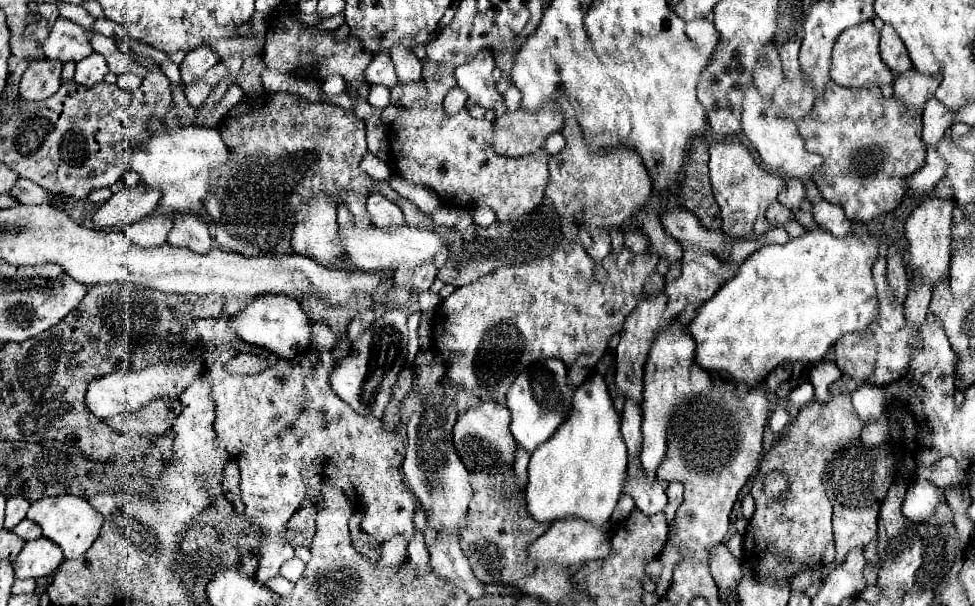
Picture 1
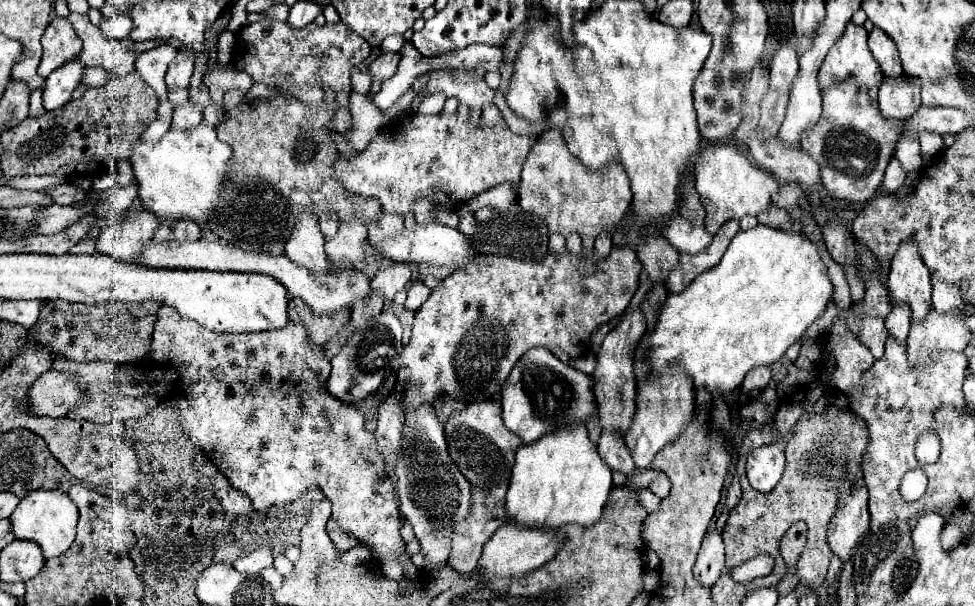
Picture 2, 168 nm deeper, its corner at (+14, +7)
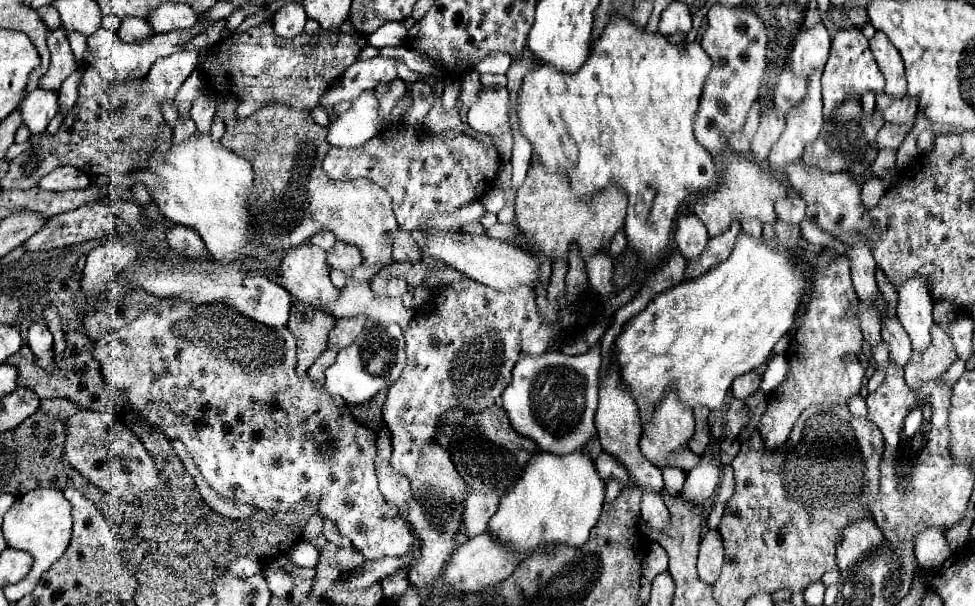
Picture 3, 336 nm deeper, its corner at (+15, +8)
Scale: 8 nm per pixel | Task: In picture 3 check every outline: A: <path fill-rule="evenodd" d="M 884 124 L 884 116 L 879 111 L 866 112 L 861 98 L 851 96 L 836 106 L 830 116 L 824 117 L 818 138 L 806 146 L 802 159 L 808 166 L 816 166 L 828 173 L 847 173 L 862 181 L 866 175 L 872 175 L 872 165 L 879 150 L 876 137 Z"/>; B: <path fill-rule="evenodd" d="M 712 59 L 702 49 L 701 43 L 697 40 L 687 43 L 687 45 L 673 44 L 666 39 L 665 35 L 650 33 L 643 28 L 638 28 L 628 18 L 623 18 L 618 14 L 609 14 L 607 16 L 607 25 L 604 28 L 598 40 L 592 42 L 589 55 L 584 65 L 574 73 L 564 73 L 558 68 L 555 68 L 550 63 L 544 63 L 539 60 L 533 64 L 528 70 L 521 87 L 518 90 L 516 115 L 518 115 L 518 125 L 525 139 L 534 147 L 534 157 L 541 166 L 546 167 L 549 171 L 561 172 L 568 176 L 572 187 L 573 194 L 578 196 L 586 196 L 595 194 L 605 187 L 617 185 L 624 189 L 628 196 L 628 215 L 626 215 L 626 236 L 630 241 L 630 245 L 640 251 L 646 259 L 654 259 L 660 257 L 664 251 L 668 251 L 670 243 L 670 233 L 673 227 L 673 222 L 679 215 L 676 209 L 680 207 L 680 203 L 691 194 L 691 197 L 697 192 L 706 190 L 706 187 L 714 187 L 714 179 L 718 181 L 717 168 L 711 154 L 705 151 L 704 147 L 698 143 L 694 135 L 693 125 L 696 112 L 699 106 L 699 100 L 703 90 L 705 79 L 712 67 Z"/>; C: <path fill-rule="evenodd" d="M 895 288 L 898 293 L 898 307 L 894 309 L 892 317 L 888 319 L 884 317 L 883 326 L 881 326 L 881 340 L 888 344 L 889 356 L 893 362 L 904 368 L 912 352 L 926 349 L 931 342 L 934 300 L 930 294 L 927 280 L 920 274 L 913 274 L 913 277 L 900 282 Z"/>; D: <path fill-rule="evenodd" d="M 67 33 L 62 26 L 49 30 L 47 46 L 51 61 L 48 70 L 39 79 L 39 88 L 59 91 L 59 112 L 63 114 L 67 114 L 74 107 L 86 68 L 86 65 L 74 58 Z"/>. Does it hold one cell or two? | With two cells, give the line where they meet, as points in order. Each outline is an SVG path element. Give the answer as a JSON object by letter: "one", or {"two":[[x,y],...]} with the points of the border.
{"A":"one","B":"one","C":{"two":[[893,314],[908,335],[910,347],[913,351]]},"D":{"two":[[80,63],[61,83],[59,90]]}}

